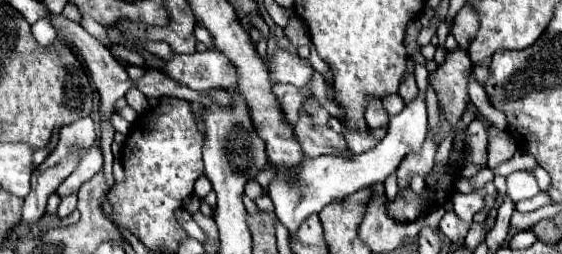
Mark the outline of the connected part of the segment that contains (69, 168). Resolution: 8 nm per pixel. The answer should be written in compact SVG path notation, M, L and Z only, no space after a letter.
M90 116L76 120L74 124L68 124L64 128L60 128L60 140L56 144L56 148L50 152L50 156L34 170L32 174L32 190L30 194L24 198L24 210L22 210L22 220L26 220L28 224L38 222L44 216L44 208L46 208L46 200L52 192L58 190L60 182L70 176L70 172L74 172L74 168L78 166L80 158L84 156L84 152L88 148L92 148L96 144L96 124Z

